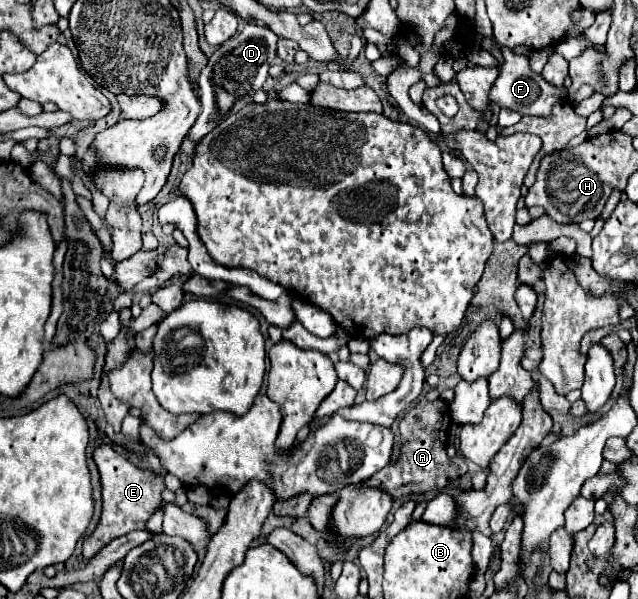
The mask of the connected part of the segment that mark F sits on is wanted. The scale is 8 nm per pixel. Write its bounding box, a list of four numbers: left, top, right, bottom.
[481,38,567,118]

